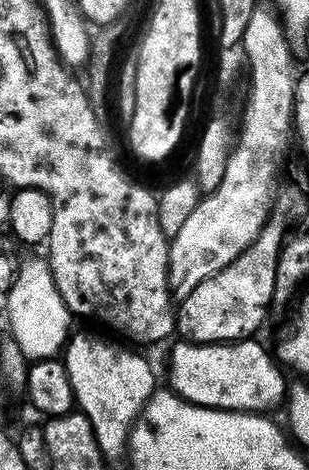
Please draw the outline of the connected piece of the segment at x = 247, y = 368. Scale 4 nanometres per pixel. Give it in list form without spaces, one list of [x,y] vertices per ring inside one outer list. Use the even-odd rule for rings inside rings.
[[[257,339],[206,344],[181,341],[174,345],[169,357],[168,384],[183,399],[202,407],[250,414],[269,413],[282,403],[285,397],[284,372]]]

